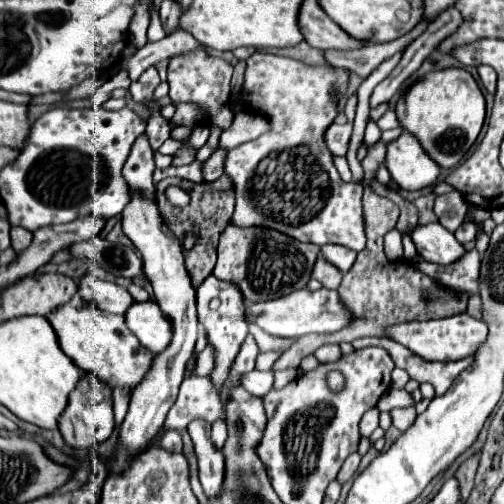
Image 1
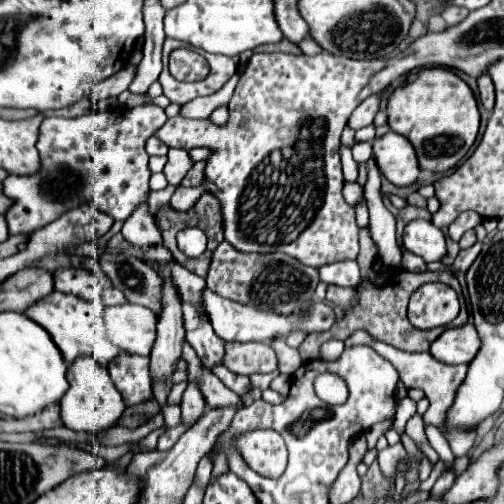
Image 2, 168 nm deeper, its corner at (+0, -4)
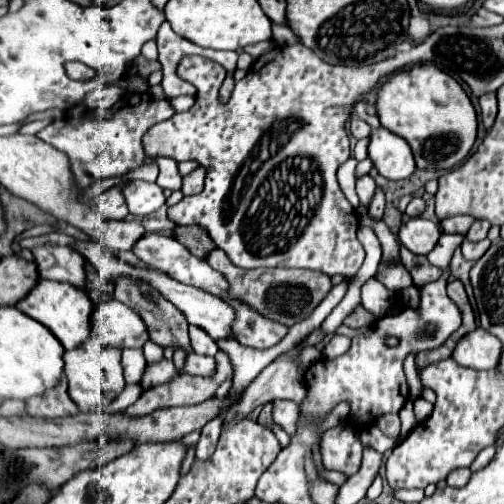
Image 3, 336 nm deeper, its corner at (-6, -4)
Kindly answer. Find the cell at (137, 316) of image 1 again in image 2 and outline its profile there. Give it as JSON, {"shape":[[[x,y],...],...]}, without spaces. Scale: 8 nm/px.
{"shape":[[[116,305],[104,309],[108,339],[126,353],[148,355],[156,339],[156,317],[140,305]]]}

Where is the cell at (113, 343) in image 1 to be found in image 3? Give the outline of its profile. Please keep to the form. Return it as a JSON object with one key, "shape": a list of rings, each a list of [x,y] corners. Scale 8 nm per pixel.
{"shape":[[[40,279],[40,285],[34,287],[34,291],[30,291],[28,297],[24,297],[24,301],[20,301],[16,307],[22,313],[26,313],[28,317],[46,325],[58,337],[58,341],[64,345],[64,349],[68,349],[68,351],[76,349],[78,345],[88,341],[92,335],[90,317],[94,313],[94,303],[86,291],[74,289],[74,285]]]}

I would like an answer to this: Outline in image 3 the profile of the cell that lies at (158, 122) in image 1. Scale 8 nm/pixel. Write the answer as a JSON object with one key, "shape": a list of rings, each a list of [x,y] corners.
{"shape":[[[156,157],[156,163],[160,167],[160,175],[158,175],[158,185],[162,189],[180,189],[182,187],[182,175],[178,173],[178,163],[170,157]]]}

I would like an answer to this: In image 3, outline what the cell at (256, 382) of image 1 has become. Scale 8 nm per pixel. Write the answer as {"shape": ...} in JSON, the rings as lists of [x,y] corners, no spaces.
{"shape":[[[192,353],[192,355],[186,357],[184,371],[188,375],[210,375],[210,373],[214,373],[214,367],[216,367],[216,359],[214,357]]]}

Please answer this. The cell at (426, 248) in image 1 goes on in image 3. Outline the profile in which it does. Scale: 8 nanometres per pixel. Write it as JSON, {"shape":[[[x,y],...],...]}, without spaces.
{"shape":[[[414,217],[402,225],[398,235],[400,235],[402,245],[408,247],[412,253],[428,255],[436,247],[442,231],[436,223],[422,217]]]}

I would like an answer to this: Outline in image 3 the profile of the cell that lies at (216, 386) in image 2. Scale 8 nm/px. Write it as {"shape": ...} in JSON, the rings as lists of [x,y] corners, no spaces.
{"shape":[[[118,277],[114,297],[118,301],[122,301],[124,305],[130,305],[144,319],[148,333],[150,333],[150,339],[154,343],[158,343],[164,349],[166,347],[170,347],[174,351],[184,349],[186,353],[192,353],[186,317],[182,317],[182,313],[178,313],[178,309],[174,309],[174,305],[170,305],[170,301],[166,301],[164,297],[158,297],[158,293],[154,293],[154,289],[150,289],[148,285],[138,285],[138,281],[130,281],[128,277]]]}

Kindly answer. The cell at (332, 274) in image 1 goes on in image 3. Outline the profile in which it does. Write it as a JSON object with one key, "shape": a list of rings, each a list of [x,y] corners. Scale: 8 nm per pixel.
{"shape":[[[356,305],[356,309],[352,309],[352,313],[344,319],[344,323],[348,327],[368,327],[376,323],[376,317],[368,309],[362,309],[362,305]]]}

